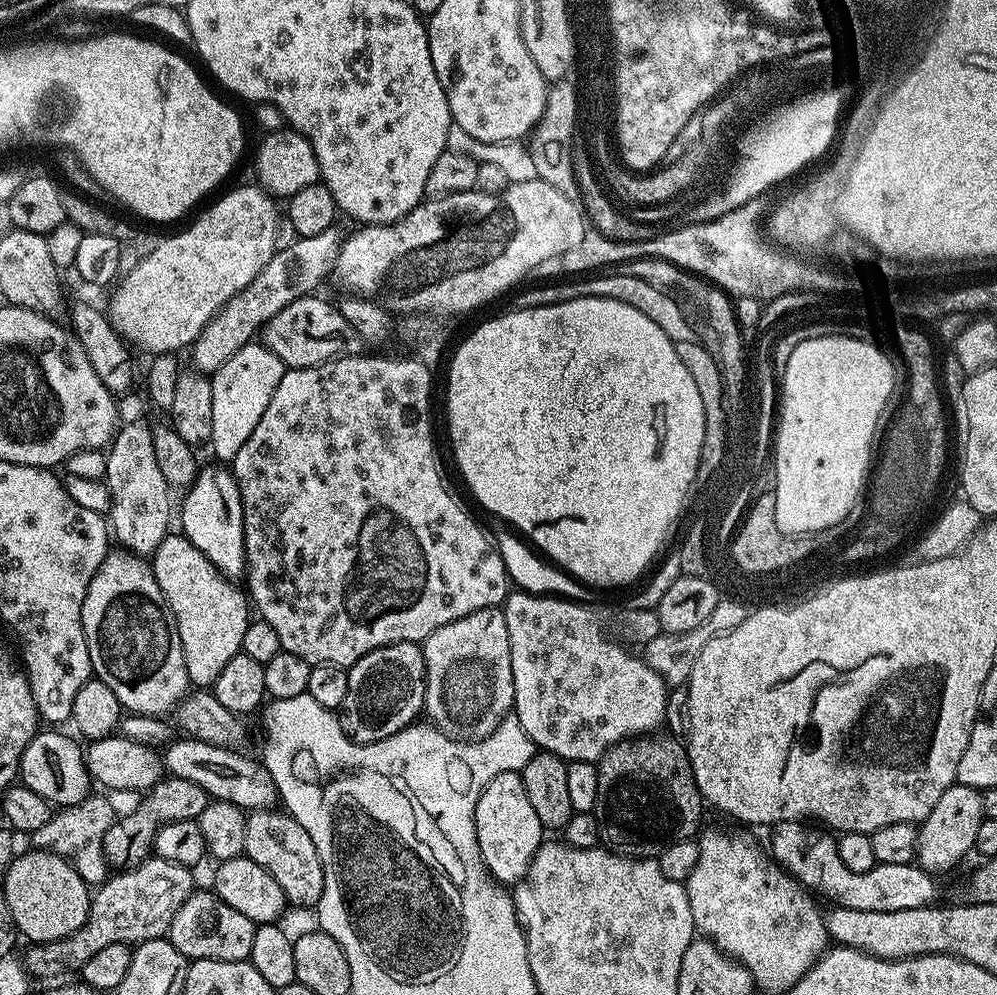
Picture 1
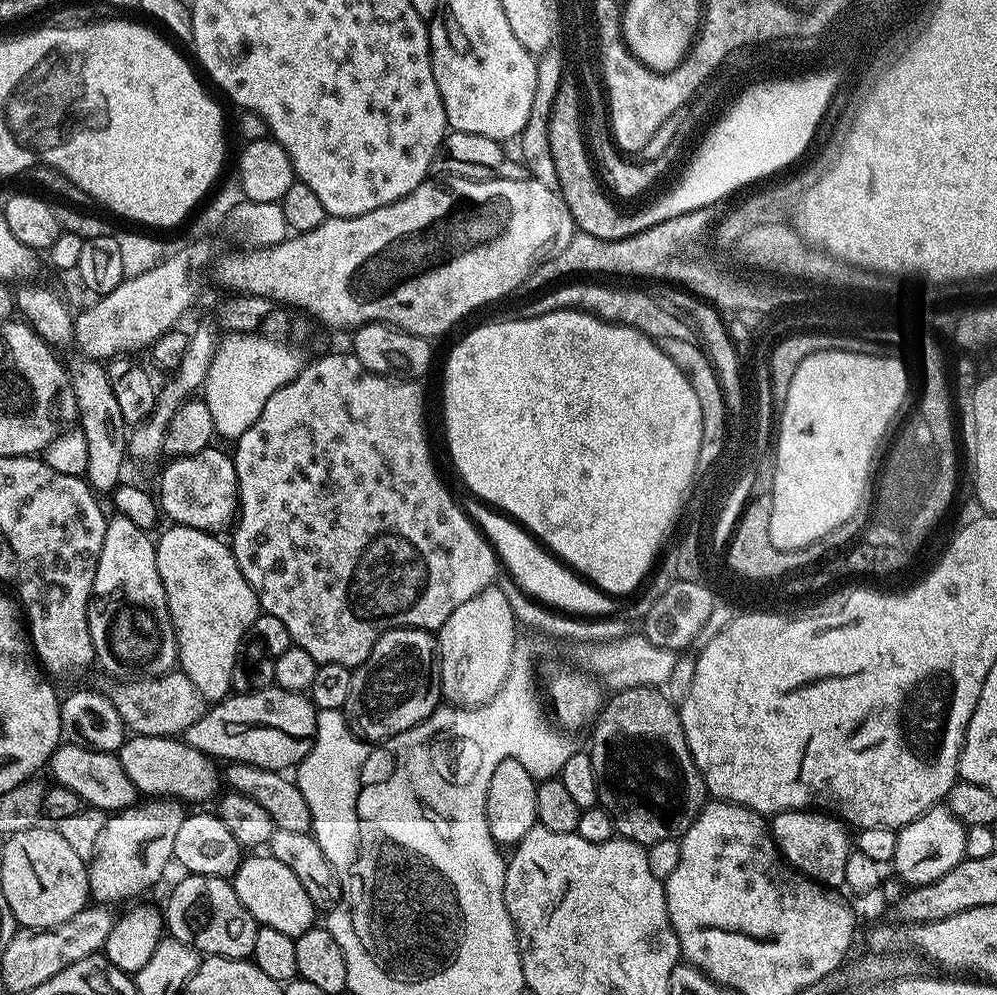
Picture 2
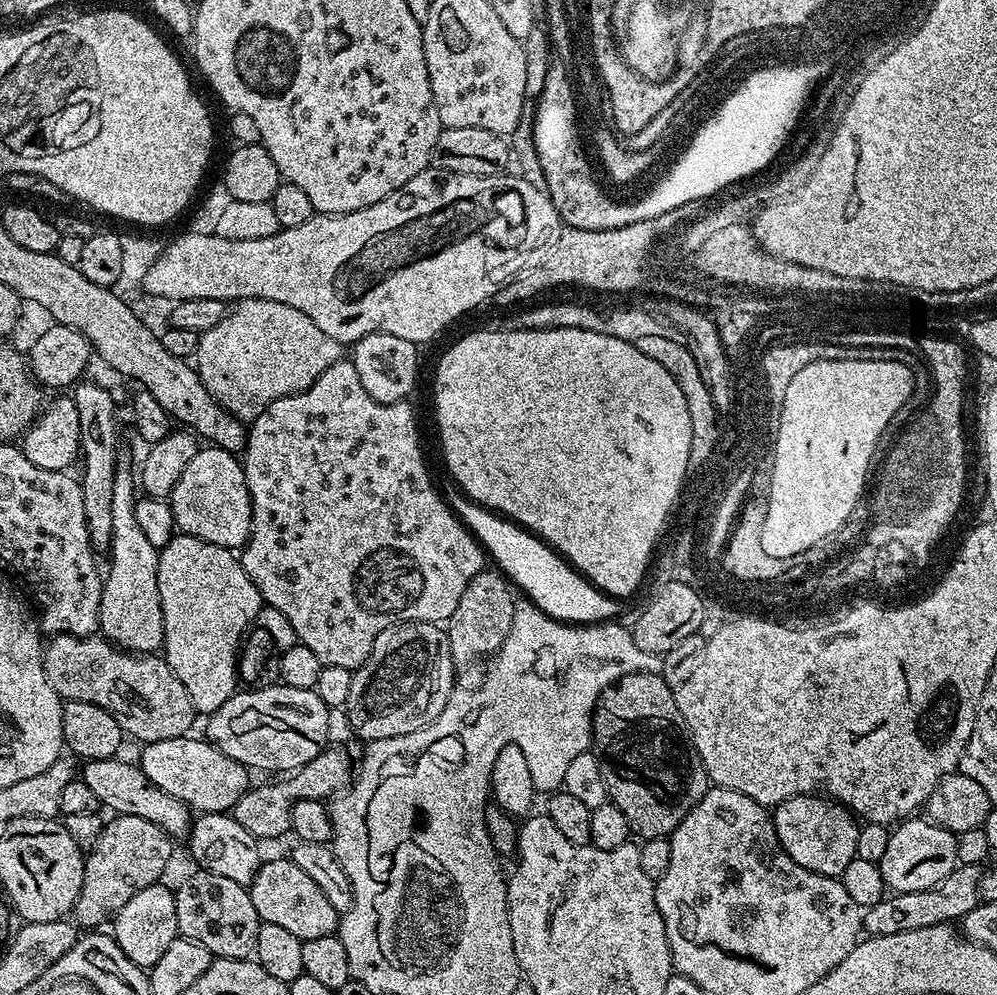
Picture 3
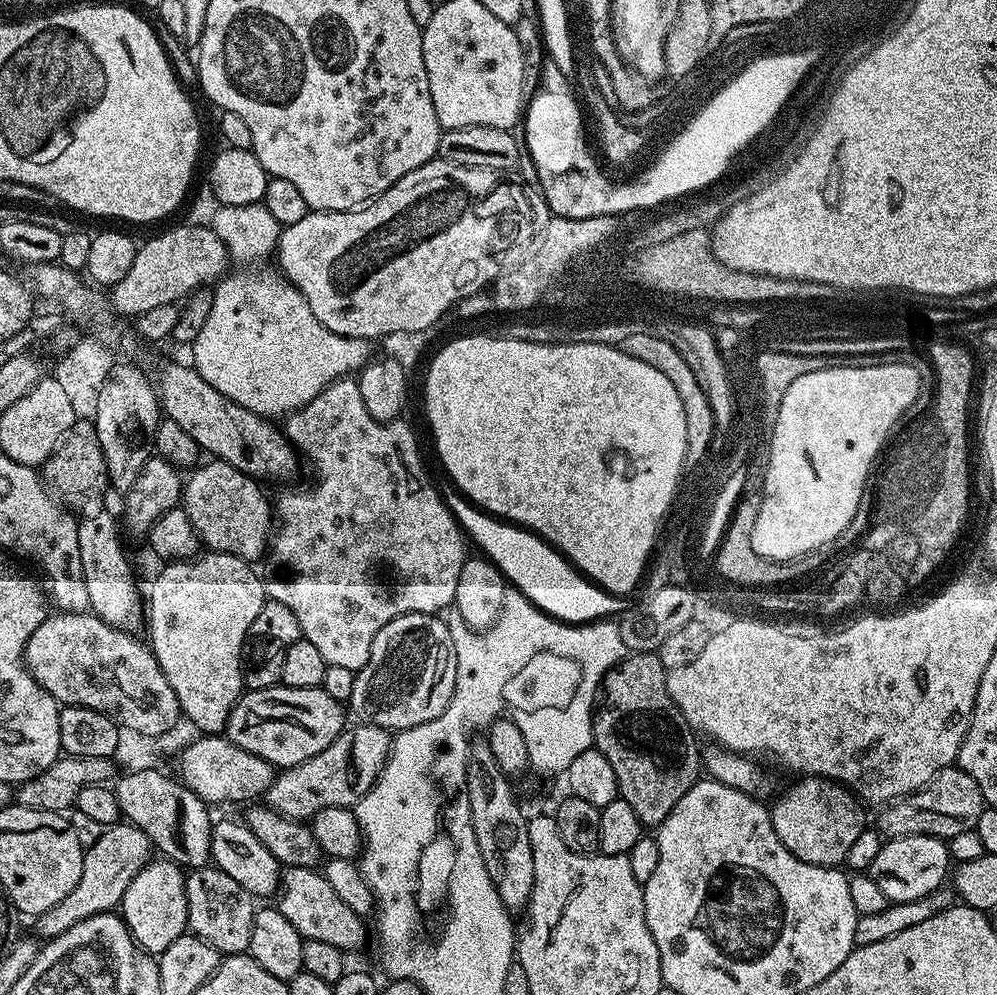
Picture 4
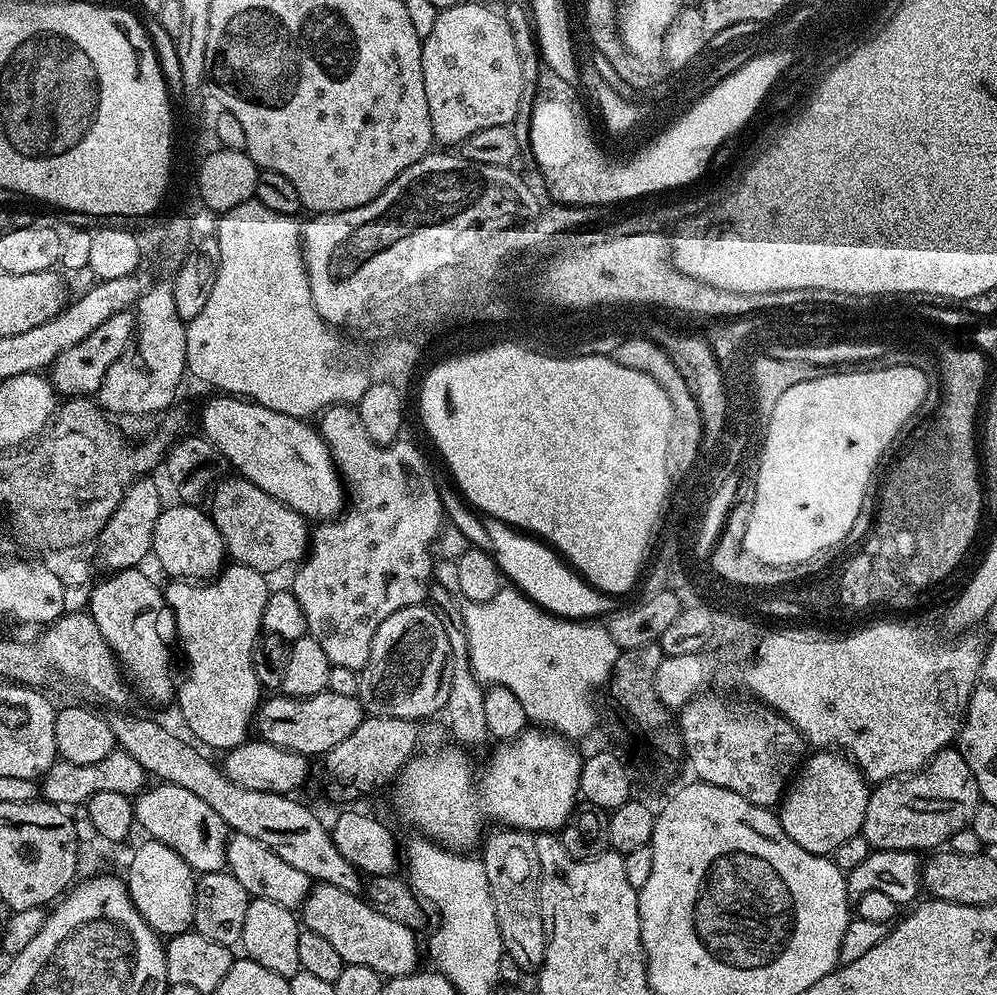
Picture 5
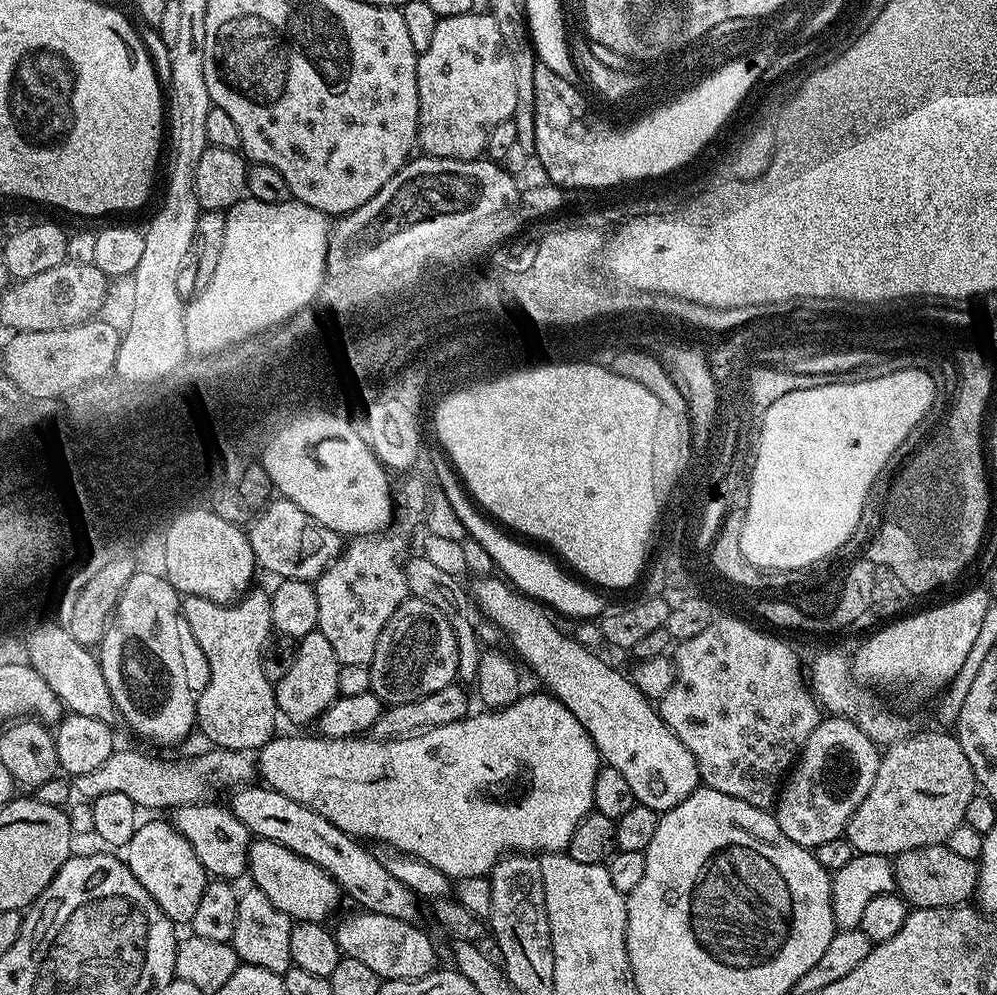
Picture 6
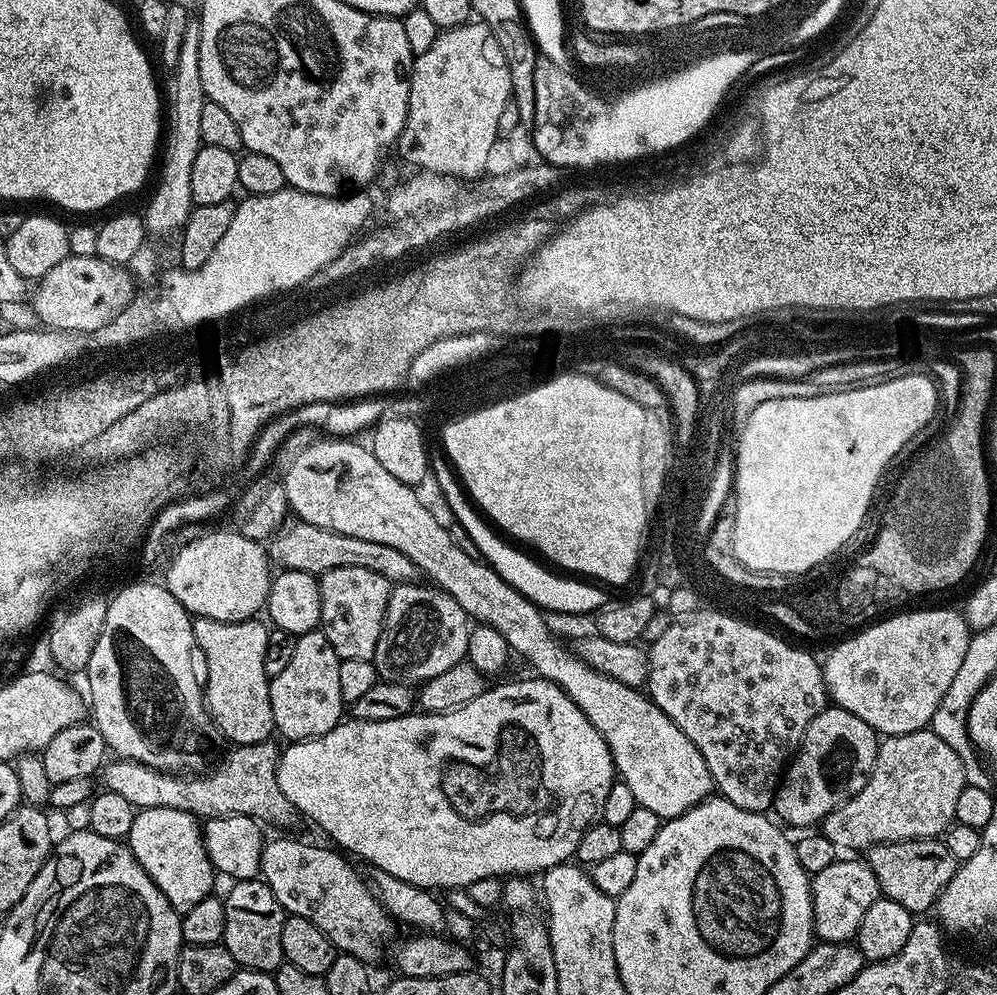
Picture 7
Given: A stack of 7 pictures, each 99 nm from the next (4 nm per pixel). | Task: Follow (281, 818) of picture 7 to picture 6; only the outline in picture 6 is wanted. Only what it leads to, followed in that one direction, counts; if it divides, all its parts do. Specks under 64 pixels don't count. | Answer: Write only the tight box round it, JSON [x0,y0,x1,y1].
[74,746,258,810]

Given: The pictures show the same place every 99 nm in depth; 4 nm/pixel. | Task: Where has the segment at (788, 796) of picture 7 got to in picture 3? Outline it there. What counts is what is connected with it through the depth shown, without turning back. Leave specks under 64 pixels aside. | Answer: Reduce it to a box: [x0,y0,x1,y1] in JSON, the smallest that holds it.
[772,794,860,877]

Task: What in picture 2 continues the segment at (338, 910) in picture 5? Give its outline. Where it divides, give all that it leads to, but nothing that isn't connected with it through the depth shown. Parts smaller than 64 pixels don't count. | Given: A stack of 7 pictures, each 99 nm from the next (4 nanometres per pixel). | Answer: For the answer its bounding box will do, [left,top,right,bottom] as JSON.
[230,854,318,937]

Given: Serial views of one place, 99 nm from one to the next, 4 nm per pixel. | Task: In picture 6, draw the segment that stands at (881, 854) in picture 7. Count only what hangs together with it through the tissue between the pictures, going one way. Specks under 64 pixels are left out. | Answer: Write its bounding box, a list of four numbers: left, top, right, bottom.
[892,843,980,908]

